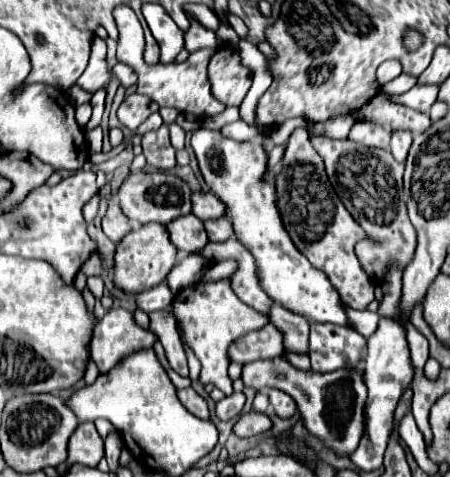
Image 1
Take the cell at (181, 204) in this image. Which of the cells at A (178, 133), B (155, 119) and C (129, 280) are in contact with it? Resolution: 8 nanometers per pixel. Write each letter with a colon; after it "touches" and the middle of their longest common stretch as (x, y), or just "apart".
A: apart
B: apart
C: touches (153, 221)

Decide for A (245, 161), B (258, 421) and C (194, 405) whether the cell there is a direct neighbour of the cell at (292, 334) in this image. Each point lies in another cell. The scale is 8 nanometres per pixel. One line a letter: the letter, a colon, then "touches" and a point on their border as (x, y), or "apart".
A: touches (293, 311)
B: apart
C: apart

